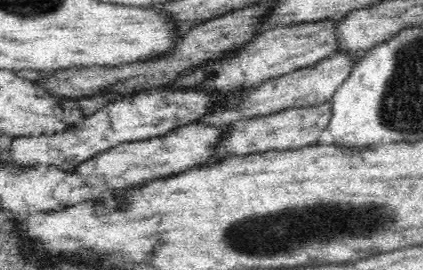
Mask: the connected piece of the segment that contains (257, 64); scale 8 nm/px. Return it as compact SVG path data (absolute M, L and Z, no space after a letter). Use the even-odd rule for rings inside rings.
M326 18L263 30L261 34L257 34L257 38L253 38L253 42L247 42L243 50L239 50L235 56L199 68L167 87L197 86L228 93L237 90L239 86L253 87L267 79L278 78L289 72L305 69L307 66L315 66L341 50L337 28L339 28L339 19Z

